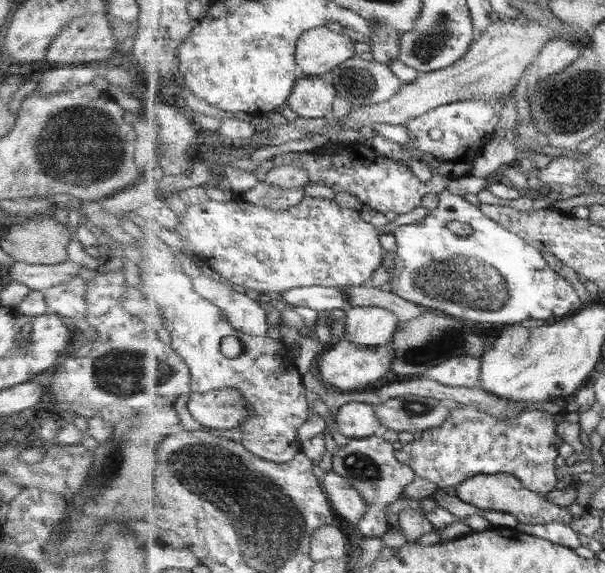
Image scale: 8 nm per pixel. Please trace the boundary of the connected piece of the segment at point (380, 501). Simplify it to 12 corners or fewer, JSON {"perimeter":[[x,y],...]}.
{"perimeter":[[383,437],[334,449],[334,471],[369,502],[363,537],[392,529],[386,507],[417,474]]}

